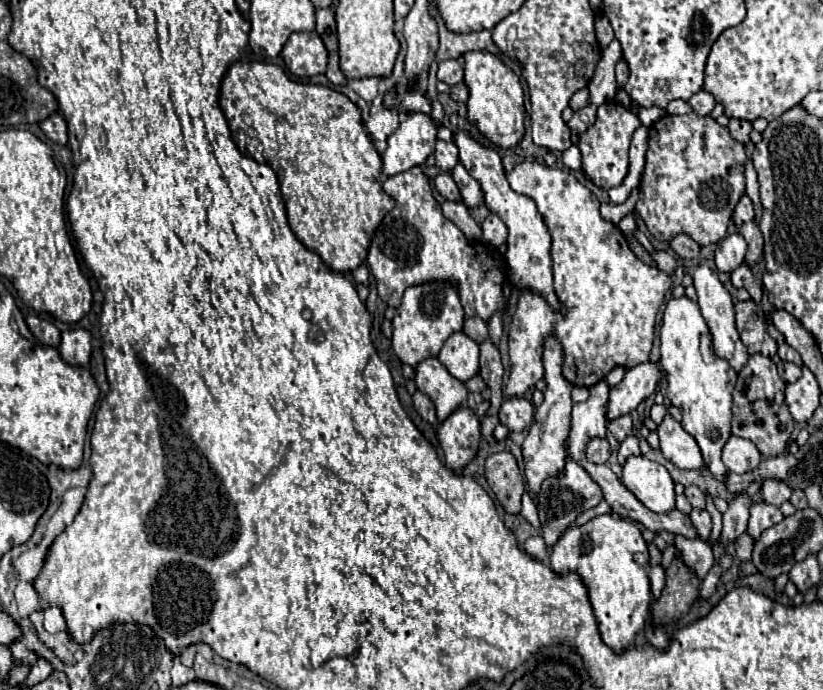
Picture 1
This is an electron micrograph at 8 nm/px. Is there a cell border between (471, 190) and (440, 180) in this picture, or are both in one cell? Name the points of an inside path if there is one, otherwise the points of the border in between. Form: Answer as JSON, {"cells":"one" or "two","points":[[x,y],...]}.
{"cells":"two","points":[[450,172],[453,181],[455,181],[457,187],[459,188],[459,193],[461,194],[462,202]]}

